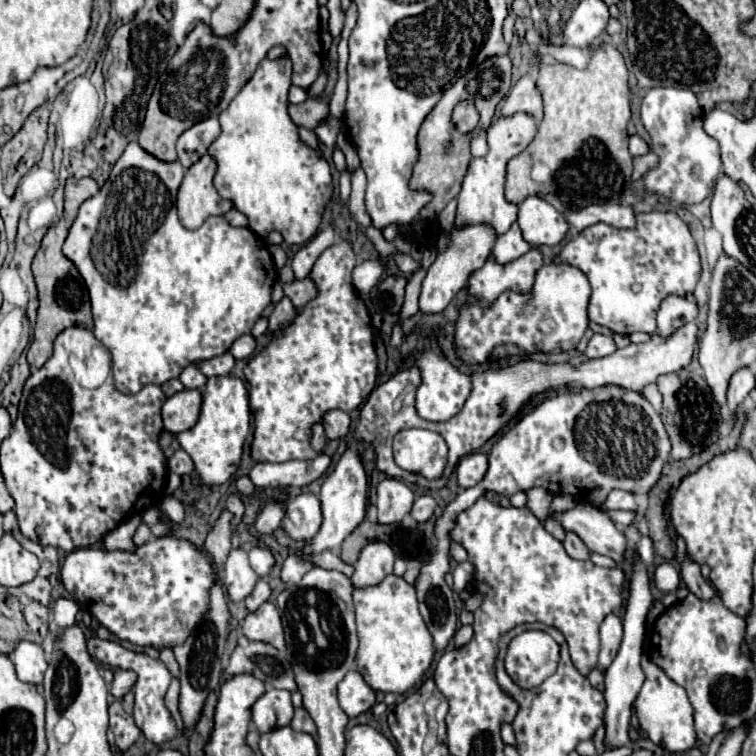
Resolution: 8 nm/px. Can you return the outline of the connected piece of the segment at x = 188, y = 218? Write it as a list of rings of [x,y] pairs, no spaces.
[[[206,154],[188,168],[180,184],[176,208],[180,222],[190,230],[200,228],[208,216],[220,216],[232,208],[232,202],[224,200],[212,186],[214,172],[216,164]]]

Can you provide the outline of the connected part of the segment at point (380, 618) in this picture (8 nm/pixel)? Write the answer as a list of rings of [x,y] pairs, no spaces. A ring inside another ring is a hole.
[[[388,574],[380,584],[372,588],[354,586],[352,596],[360,636],[360,648],[356,656],[358,672],[364,676],[364,682],[376,692],[408,692],[434,660],[432,636],[420,616],[416,588],[402,576]]]

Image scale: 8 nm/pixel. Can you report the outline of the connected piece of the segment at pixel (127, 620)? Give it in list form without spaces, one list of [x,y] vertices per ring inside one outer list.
[[[162,536],[138,546],[134,552],[72,550],[62,566],[62,582],[120,640],[160,650],[162,646],[182,644],[206,614],[212,566],[192,542]]]

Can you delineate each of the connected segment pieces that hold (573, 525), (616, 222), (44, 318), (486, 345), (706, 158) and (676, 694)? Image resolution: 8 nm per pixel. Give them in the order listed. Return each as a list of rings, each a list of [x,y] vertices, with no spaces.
[[[580,502],[574,506],[574,510],[556,514],[554,518],[562,522],[564,530],[576,532],[590,552],[604,554],[618,564],[626,558],[626,536],[612,524],[610,516],[598,506]]]
[[[606,202],[606,204],[586,206],[578,212],[570,212],[566,216],[566,220],[572,226],[576,226],[578,230],[584,230],[584,228],[588,228],[592,224],[598,224],[598,222],[610,224],[614,228],[634,228],[636,226],[636,212],[634,212],[632,206]]]
[[[68,178],[66,180],[66,202],[64,202],[64,216],[62,220],[52,226],[46,236],[42,238],[42,246],[32,262],[32,272],[36,278],[36,286],[38,286],[38,300],[40,300],[40,308],[38,308],[38,320],[36,320],[36,328],[34,328],[34,340],[30,344],[28,350],[28,364],[32,368],[42,368],[46,364],[46,360],[52,356],[52,342],[54,338],[66,328],[66,326],[82,326],[92,330],[92,310],[90,310],[90,298],[88,298],[88,290],[86,284],[82,280],[82,276],[78,274],[76,266],[72,264],[72,260],[68,260],[62,252],[62,244],[66,240],[68,228],[72,226],[78,208],[84,200],[92,198],[94,194],[98,194],[98,184],[96,180],[74,180]]]
[[[568,264],[542,266],[536,272],[536,280],[530,292],[508,290],[508,292],[502,292],[490,306],[480,306],[478,302],[470,302],[460,308],[460,314],[456,320],[456,332],[454,332],[456,356],[468,366],[476,366],[484,362],[508,360],[512,356],[522,358],[522,356],[536,354],[536,352],[546,352],[546,354],[570,352],[576,348],[576,344],[580,342],[580,338],[584,336],[588,328],[588,316],[586,316],[588,298],[590,298],[590,284],[584,272]]]
[[[687,86],[686,88],[650,88],[642,100],[640,114],[642,114],[644,128],[652,136],[650,148],[660,158],[658,166],[644,174],[646,190],[660,194],[664,198],[670,198],[682,206],[700,204],[704,198],[708,198],[712,194],[712,184],[716,184],[718,176],[722,174],[722,160],[720,160],[720,146],[716,144],[716,140],[712,136],[708,136],[704,132],[704,126],[702,126],[704,112],[698,104],[694,92]]]
[[[642,656],[642,670],[646,674],[644,686],[636,698],[636,716],[640,720],[642,730],[648,734],[648,738],[666,748],[668,752],[686,752],[694,748],[696,744],[696,728],[692,720],[692,704],[688,700],[688,694],[684,688],[680,688],[676,682],[668,680],[668,676],[648,660],[648,656]]]

